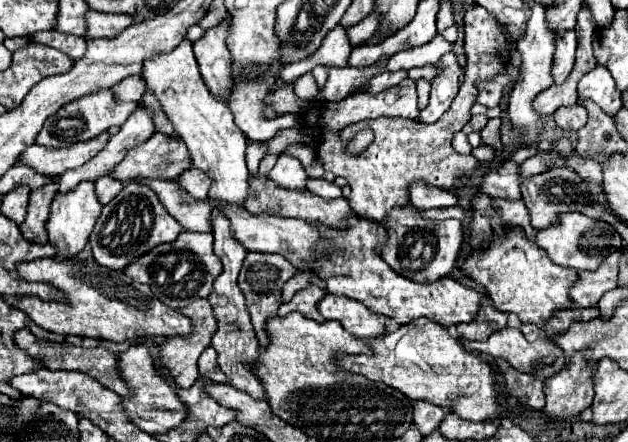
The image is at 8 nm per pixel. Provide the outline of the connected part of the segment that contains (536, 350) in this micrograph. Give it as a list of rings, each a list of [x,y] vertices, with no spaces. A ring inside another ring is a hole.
[[[503,328],[501,332],[495,332],[489,336],[487,342],[469,342],[461,340],[465,348],[491,354],[495,358],[505,358],[513,368],[519,372],[533,372],[541,380],[555,376],[563,368],[567,368],[567,358],[563,356],[563,350],[559,350],[551,340],[535,340],[529,342],[517,328]],[[553,356],[551,364],[537,366],[539,358]]]

